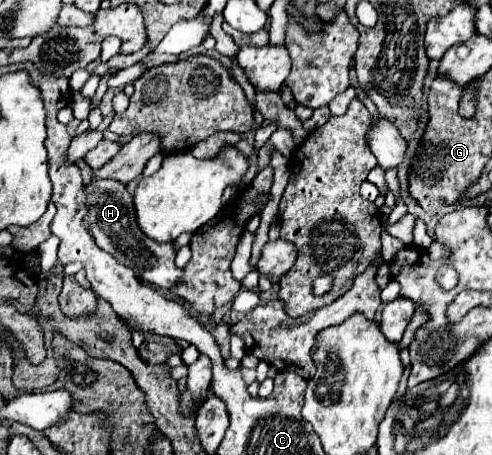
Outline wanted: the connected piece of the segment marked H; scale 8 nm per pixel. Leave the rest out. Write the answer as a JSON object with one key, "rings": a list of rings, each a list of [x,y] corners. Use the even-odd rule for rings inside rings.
{"rings":[[[93,178],[85,186],[85,198],[89,200],[89,212],[85,214],[85,224],[95,240],[95,244],[113,254],[121,264],[127,268],[133,268],[135,276],[143,282],[149,282],[161,290],[171,290],[175,284],[181,282],[181,274],[185,268],[179,268],[175,264],[175,242],[169,244],[157,244],[155,240],[149,240],[137,228],[137,214],[133,212],[133,198],[125,184],[119,180],[101,180]]]}

